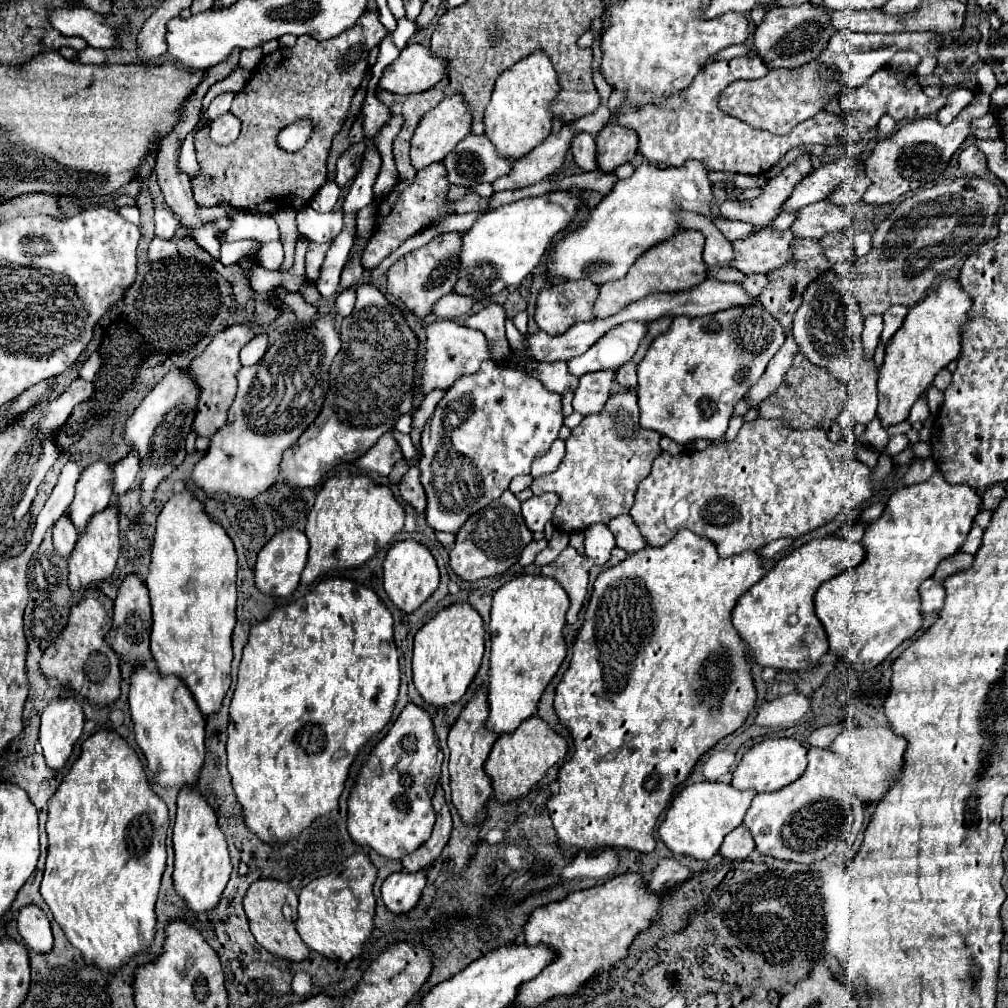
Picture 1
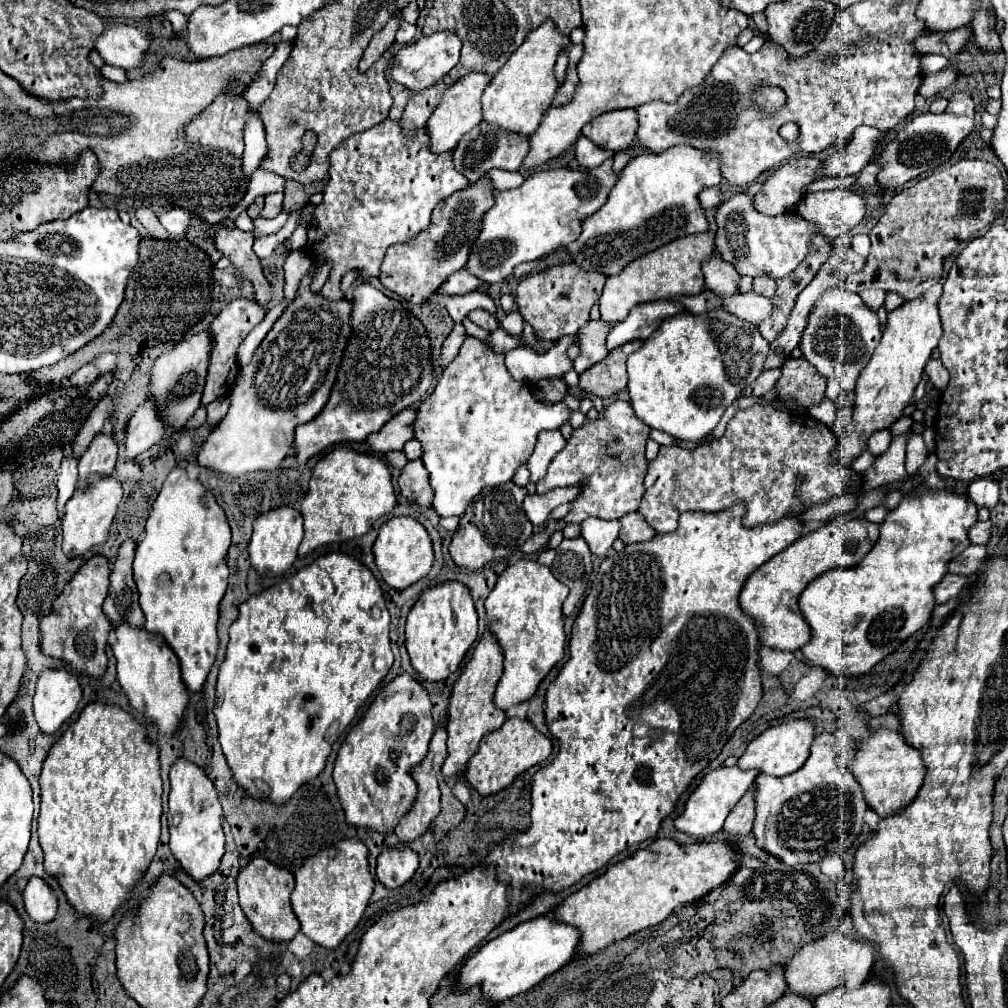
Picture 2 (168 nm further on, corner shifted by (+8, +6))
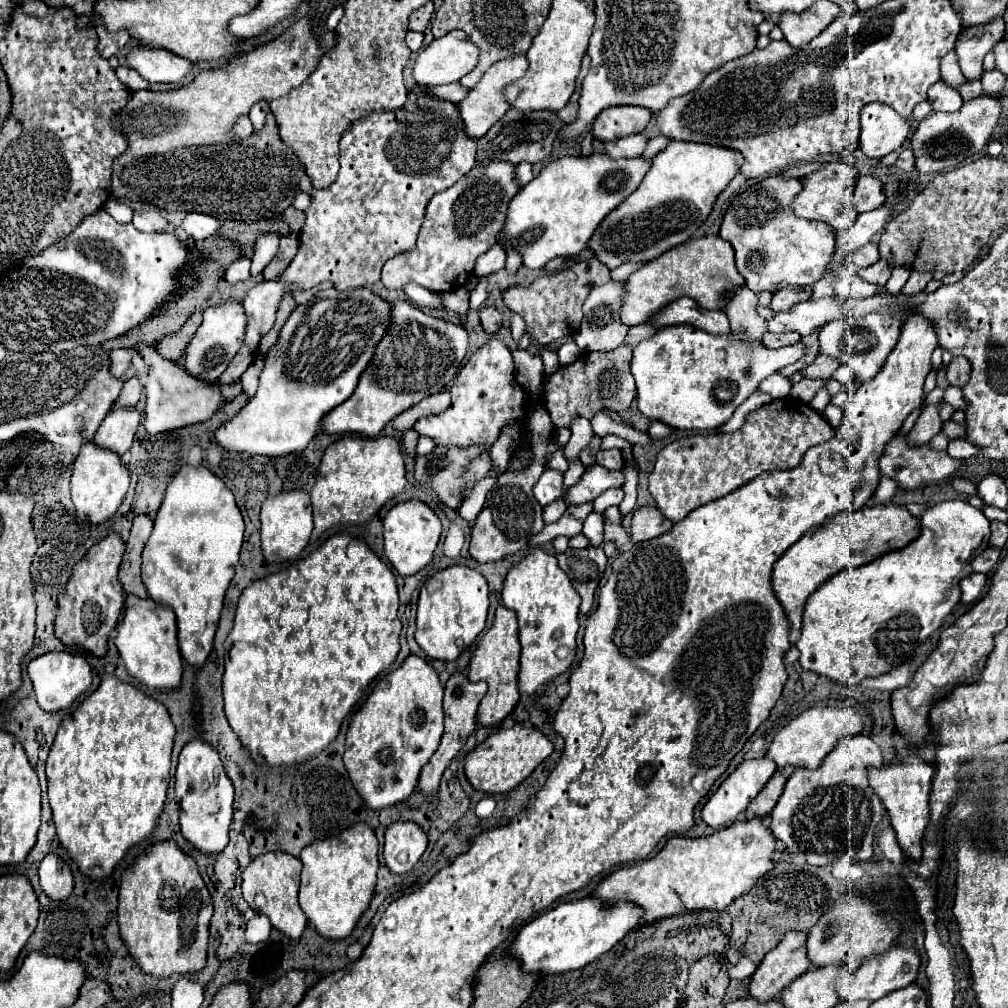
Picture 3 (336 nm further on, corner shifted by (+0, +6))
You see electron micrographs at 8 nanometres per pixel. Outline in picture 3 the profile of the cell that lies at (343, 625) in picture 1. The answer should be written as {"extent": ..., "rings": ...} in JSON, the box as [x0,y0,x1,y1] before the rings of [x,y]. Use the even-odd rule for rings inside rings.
{"extent":[222,534,402,768],"rings":[[[336,534],[336,536],[328,538],[318,550],[314,550],[308,558],[300,560],[298,564],[292,564],[278,574],[272,574],[268,578],[262,578],[262,580],[256,580],[254,584],[250,584],[238,600],[234,628],[226,640],[228,656],[226,656],[226,670],[224,670],[224,678],[222,678],[222,692],[224,692],[226,718],[228,718],[234,734],[242,742],[242,746],[248,748],[254,762],[258,762],[258,766],[296,768],[298,764],[306,762],[306,758],[314,758],[314,754],[320,754],[322,748],[326,748],[330,742],[334,742],[342,720],[350,714],[350,710],[362,698],[366,688],[370,688],[370,682],[394,664],[394,660],[400,652],[400,644],[398,644],[400,630],[402,630],[402,622],[398,618],[398,594],[396,594],[394,574],[364,542],[354,540],[348,534]]]}

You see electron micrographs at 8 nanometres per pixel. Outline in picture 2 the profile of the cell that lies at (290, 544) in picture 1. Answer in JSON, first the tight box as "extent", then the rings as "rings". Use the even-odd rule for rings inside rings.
{"extent":[248,506,302,576],"rings":[[[280,506],[274,510],[268,510],[266,514],[260,514],[254,520],[254,532],[248,544],[248,552],[250,552],[250,562],[252,566],[262,574],[270,574],[270,576],[278,576],[282,572],[286,572],[292,562],[296,560],[296,550],[302,542],[302,514],[290,506]]]}

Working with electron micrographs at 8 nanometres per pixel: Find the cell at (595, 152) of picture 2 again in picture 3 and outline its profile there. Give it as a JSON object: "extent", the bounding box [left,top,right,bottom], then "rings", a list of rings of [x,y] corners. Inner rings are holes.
{"extent":[602,134,646,160],"rings":[[[632,134],[620,140],[612,140],[602,144],[602,152],[614,160],[618,158],[638,158],[644,152],[646,146],[646,136],[644,134]]]}

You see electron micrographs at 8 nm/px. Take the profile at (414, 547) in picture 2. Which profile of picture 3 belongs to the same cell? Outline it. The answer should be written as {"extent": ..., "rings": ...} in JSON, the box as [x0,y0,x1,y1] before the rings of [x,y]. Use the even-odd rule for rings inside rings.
{"extent":[384,500,442,576],"rings":[[[408,500],[396,504],[384,518],[384,556],[394,566],[394,570],[402,576],[412,576],[424,566],[428,566],[434,558],[434,550],[438,546],[442,532],[442,524],[434,510],[430,510],[420,500]]]}

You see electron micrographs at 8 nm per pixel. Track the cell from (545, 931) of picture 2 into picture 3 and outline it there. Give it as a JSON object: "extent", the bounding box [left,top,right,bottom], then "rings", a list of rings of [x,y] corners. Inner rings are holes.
{"extent":[508,898,642,976],"rings":[[[594,898],[560,904],[528,922],[510,944],[508,954],[520,962],[522,972],[538,976],[578,970],[608,952],[618,940],[640,924],[640,918],[642,910],[630,902],[618,902],[612,910],[604,910],[604,906],[594,902]]]}

